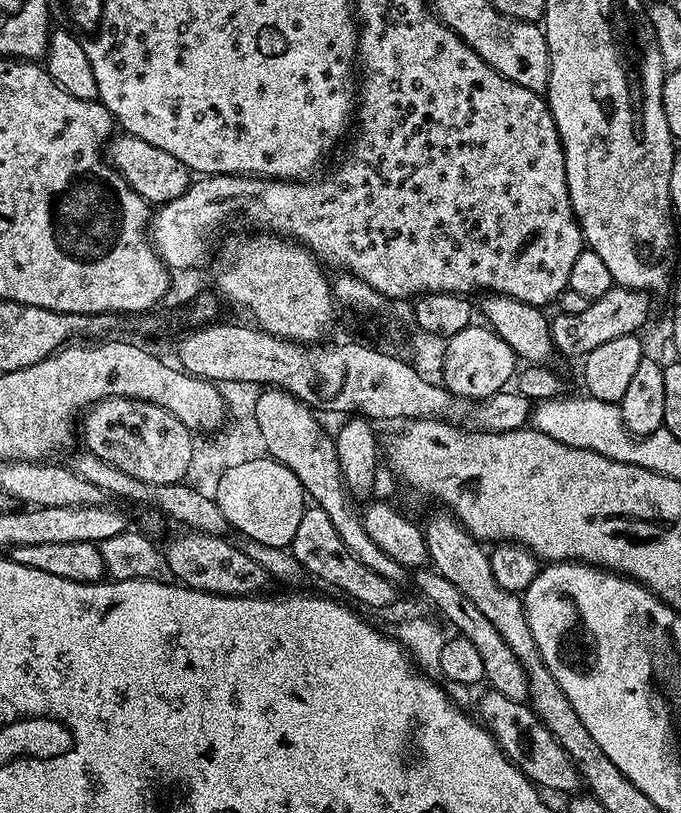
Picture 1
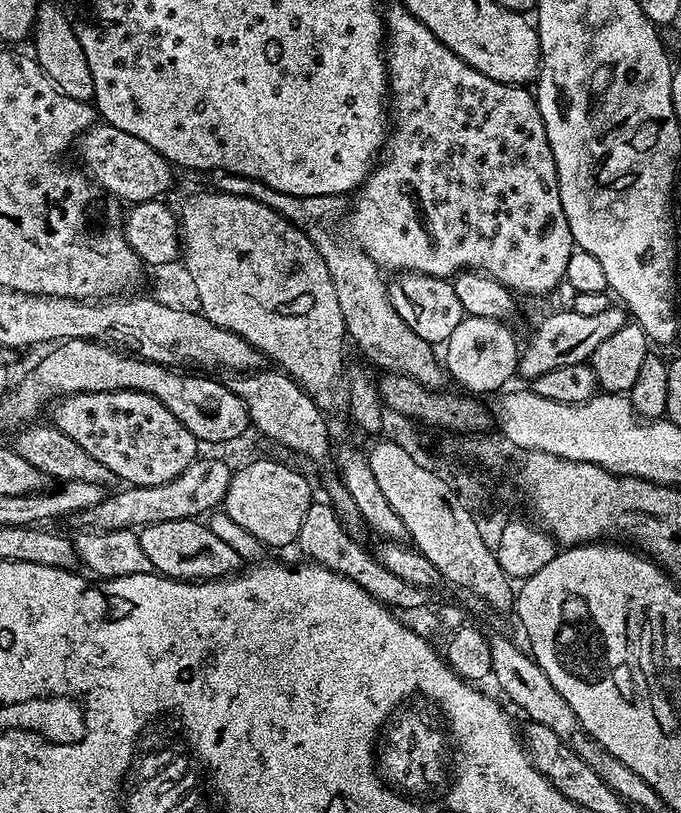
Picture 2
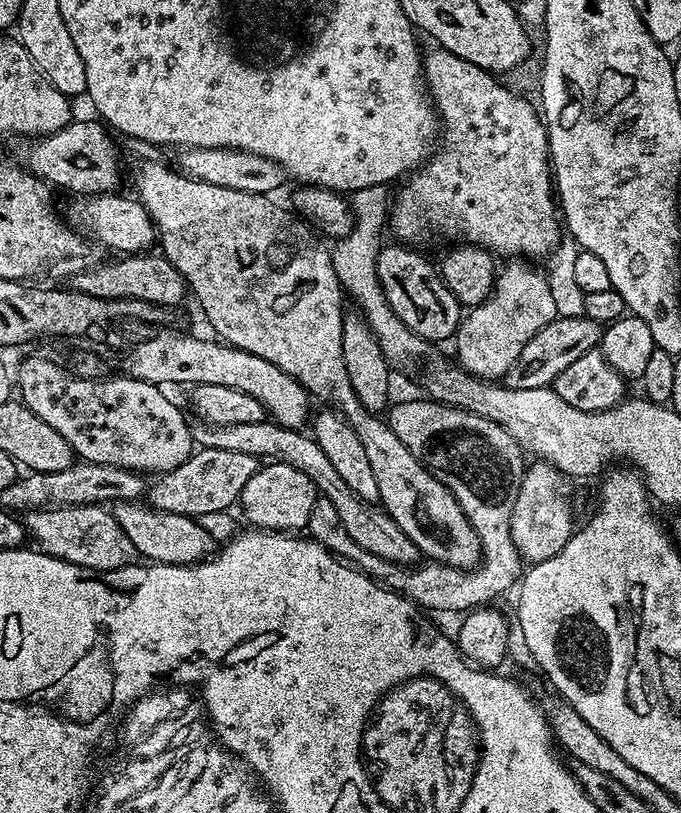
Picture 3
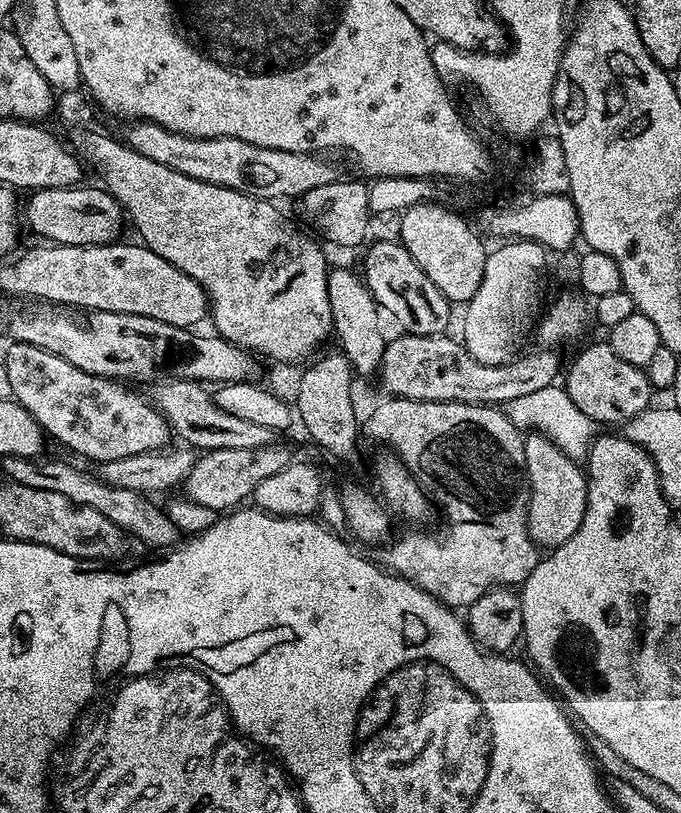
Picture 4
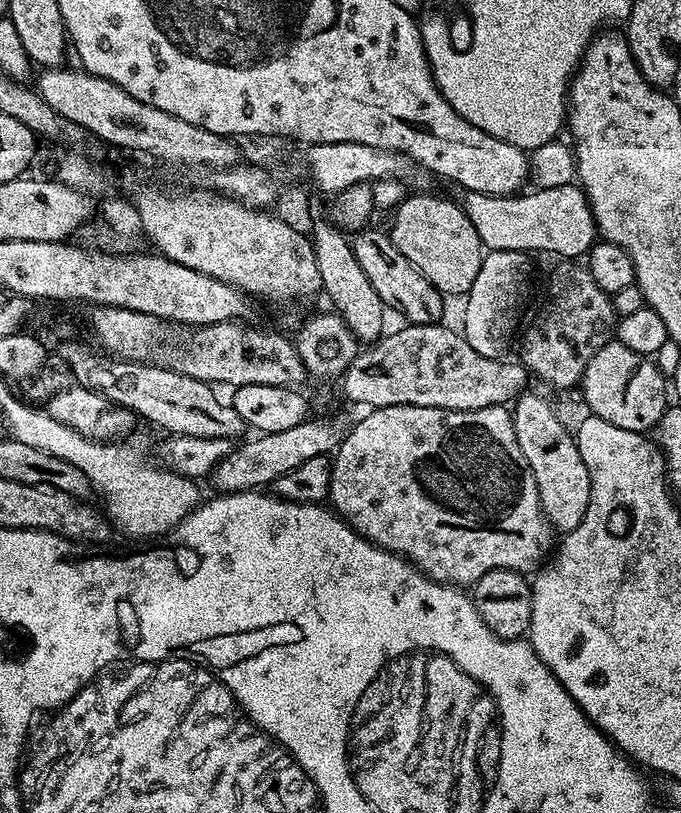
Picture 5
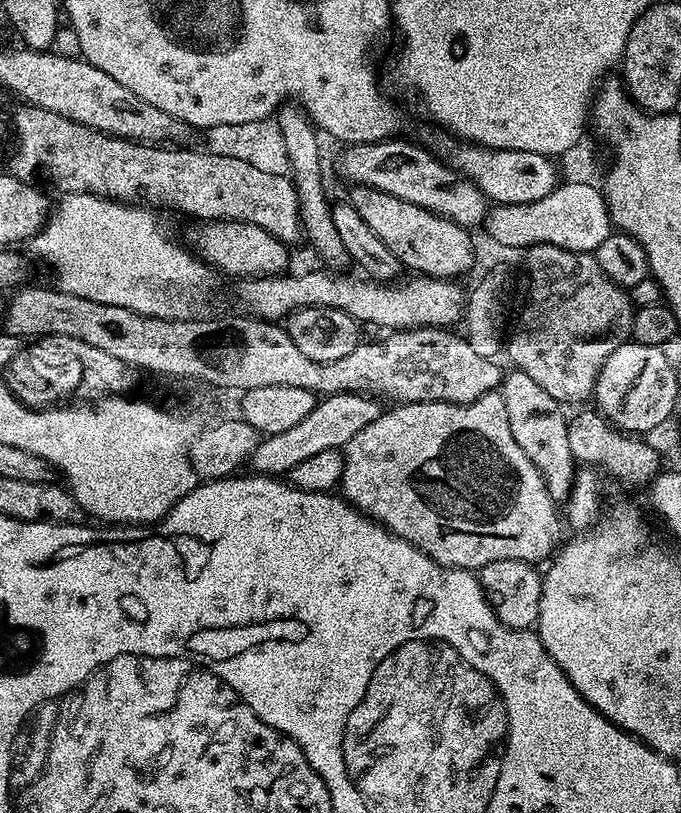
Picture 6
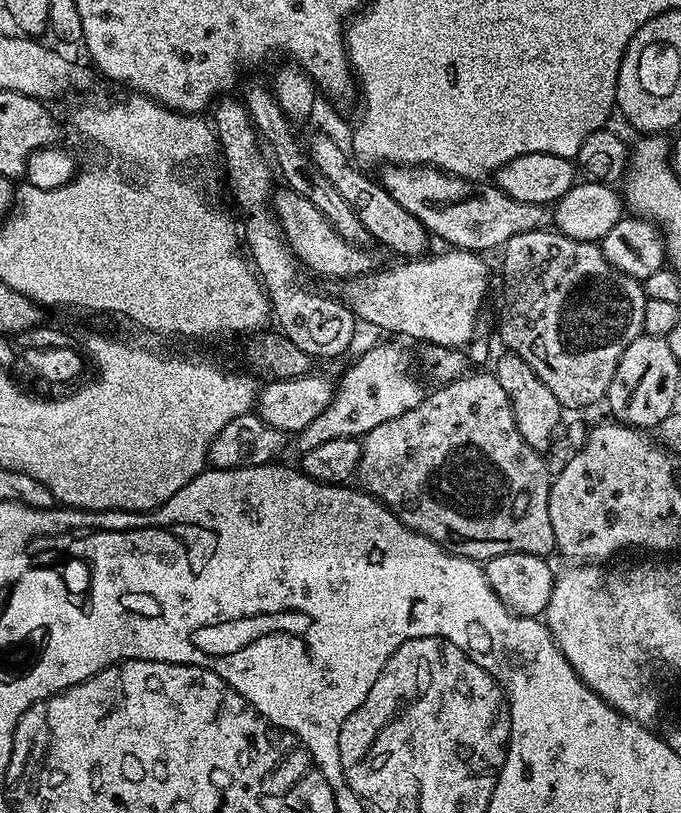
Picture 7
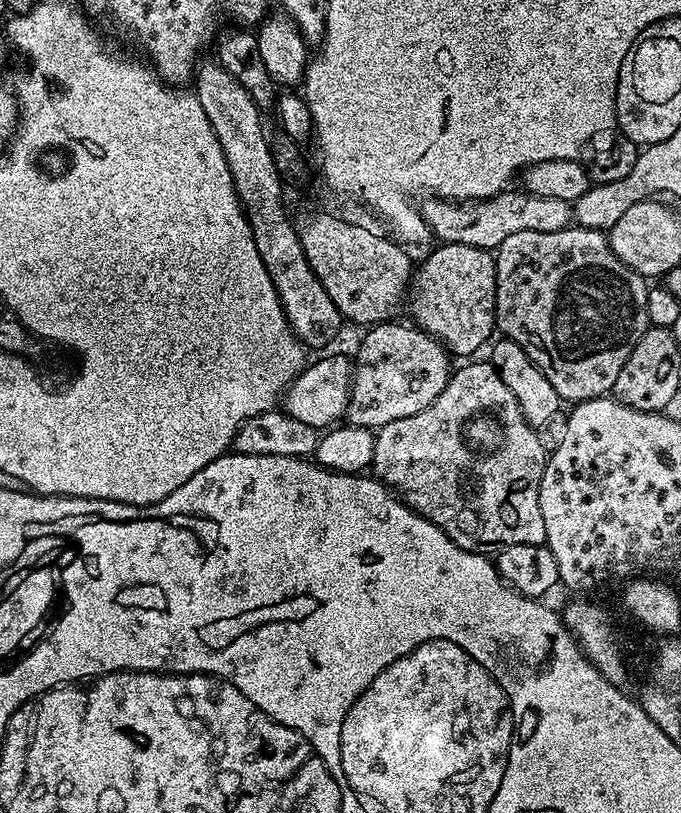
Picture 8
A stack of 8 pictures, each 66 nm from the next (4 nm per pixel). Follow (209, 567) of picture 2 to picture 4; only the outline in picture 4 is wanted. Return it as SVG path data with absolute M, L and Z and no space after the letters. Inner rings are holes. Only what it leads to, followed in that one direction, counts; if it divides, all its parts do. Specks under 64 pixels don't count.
M5 456L4 472L9 481L22 486L34 486L42 490L54 490L62 494L70 502L75 504L85 504L110 518L129 537L137 536L144 544L149 544L152 548L164 548L168 550L177 543L178 529L176 523L168 517L167 511L163 507L155 508L151 504L149 497L142 492L134 490L122 490L118 486L103 484L95 475L90 476L80 468L75 468L72 464L67 464L64 460L44 460L45 458L33 458L27 460L21 456Z

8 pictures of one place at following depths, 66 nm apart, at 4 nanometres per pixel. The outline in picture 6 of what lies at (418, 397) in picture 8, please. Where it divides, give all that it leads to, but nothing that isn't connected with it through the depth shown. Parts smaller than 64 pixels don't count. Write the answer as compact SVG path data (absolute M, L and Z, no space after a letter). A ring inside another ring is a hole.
M339 392L333 396L325 396L298 422L298 426L290 426L290 430L282 430L282 434L264 436L260 444L254 450L250 461L250 468L253 473L262 476L283 477L298 462L306 462L306 458L314 458L321 450L343 449L344 445L378 418L382 411L382 404L379 399L359 392Z

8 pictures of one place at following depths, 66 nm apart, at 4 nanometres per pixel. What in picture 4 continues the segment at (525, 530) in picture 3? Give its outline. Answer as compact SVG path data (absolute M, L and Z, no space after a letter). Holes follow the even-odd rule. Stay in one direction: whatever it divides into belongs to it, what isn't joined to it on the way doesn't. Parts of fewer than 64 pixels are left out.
M545 435L524 436L524 457L528 471L528 532L532 541L544 550L565 544L582 526L588 505L588 477L577 461L562 454Z

